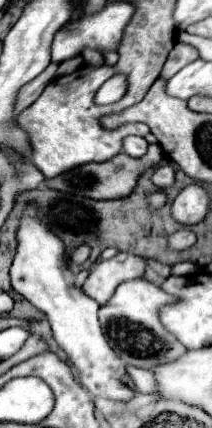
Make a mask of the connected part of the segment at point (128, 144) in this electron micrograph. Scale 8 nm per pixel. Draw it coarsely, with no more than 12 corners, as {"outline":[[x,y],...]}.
{"outline":[[127,136],[123,152],[135,158],[143,156],[149,146],[141,136]]}

